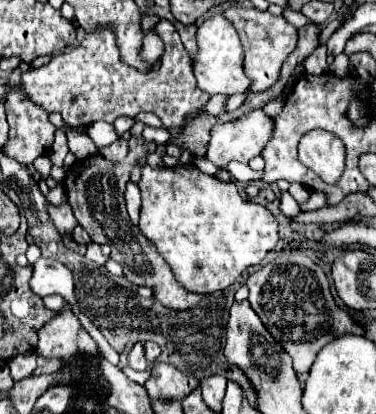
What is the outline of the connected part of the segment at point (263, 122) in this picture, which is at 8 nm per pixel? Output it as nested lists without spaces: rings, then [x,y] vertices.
[[[256,109],[240,121],[214,125],[206,159],[224,169],[230,161],[248,163],[258,157],[274,133],[274,121]]]

